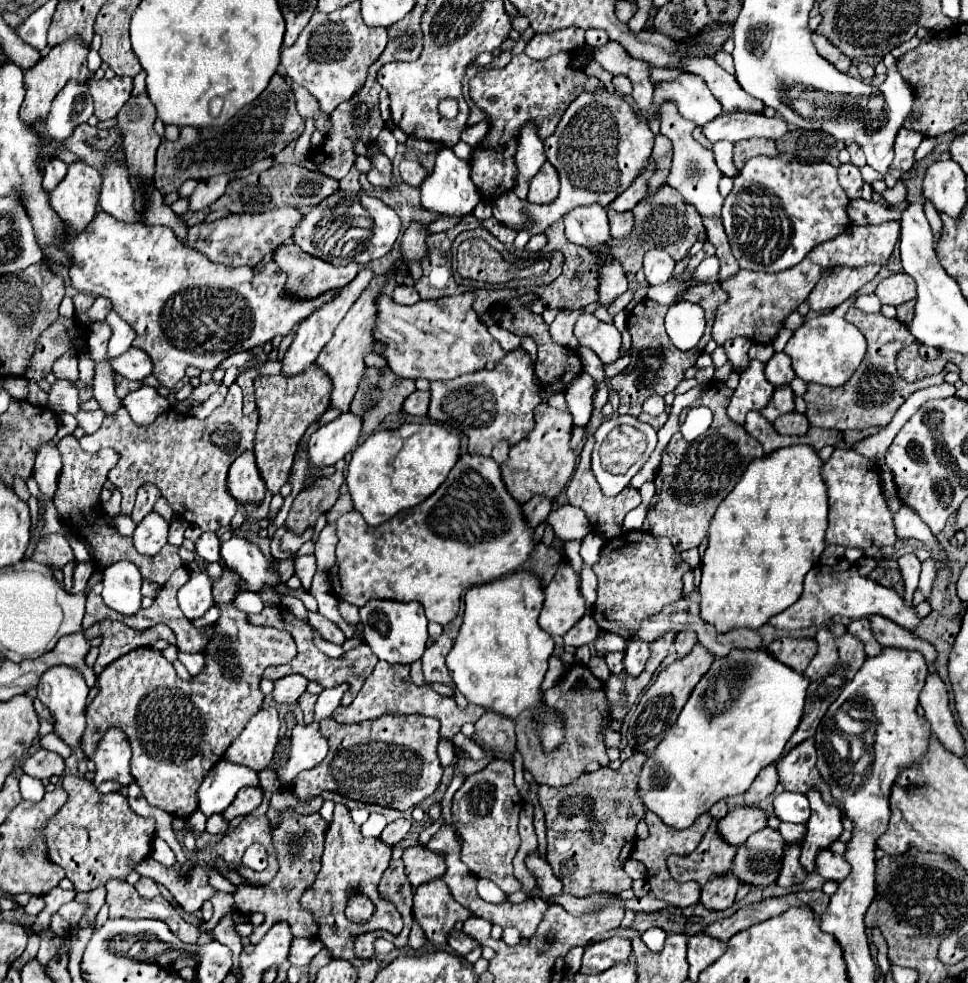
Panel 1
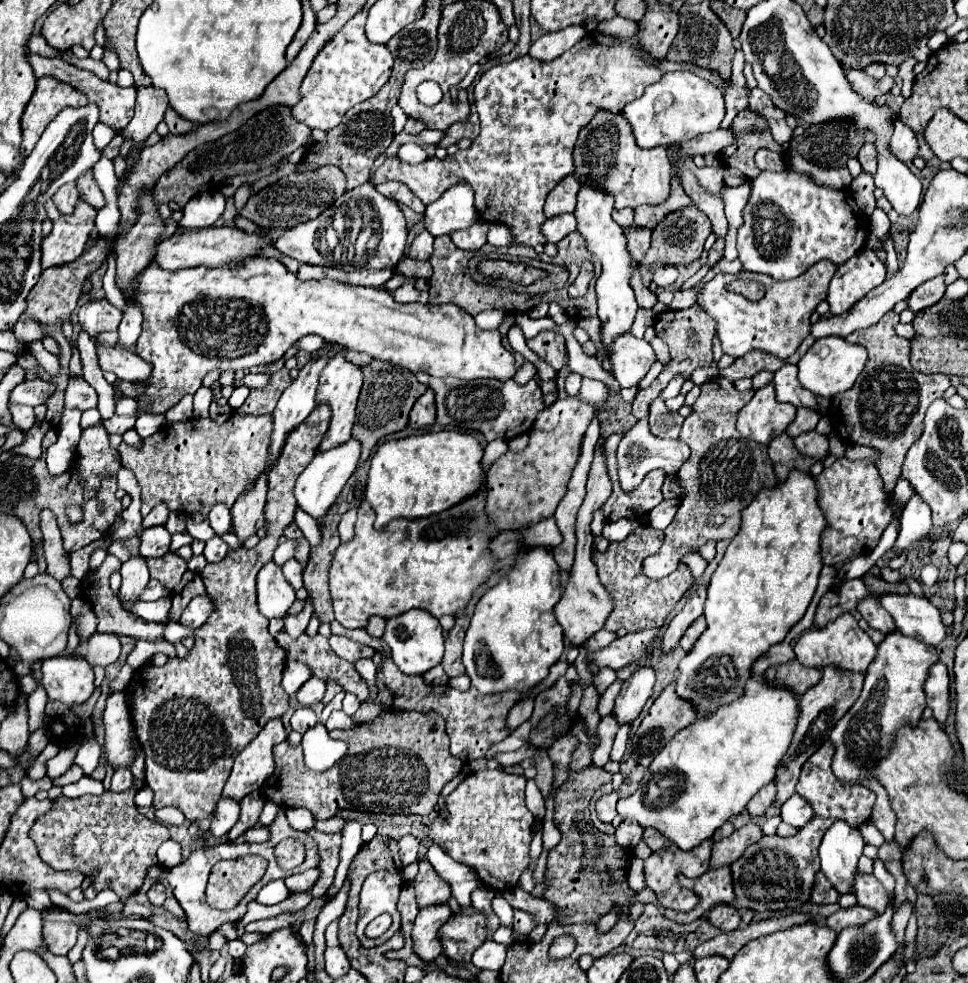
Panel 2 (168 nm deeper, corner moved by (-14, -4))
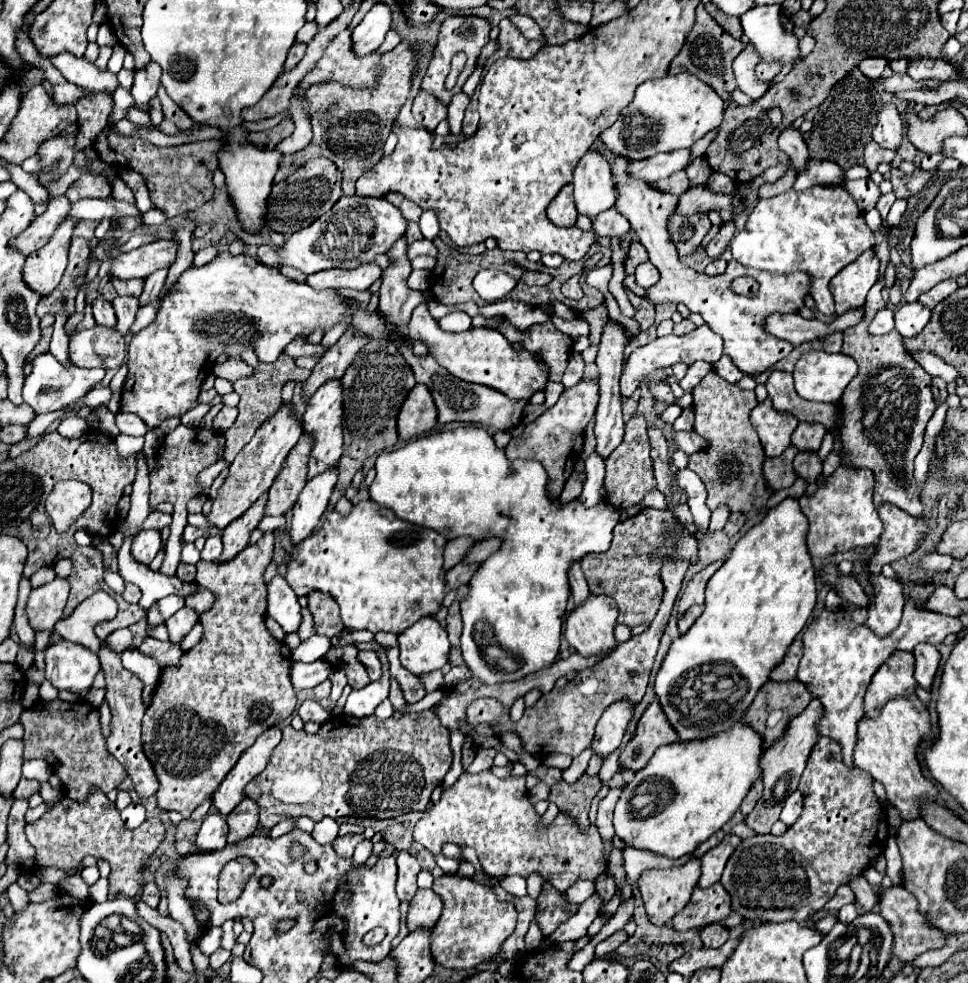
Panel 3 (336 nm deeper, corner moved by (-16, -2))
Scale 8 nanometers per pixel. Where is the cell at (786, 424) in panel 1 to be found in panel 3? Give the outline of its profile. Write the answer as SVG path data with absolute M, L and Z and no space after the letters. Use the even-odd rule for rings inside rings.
M798 453L794 459L794 473L804 479L806 483L814 483L818 479L818 475L822 473L822 463L818 459L816 453Z

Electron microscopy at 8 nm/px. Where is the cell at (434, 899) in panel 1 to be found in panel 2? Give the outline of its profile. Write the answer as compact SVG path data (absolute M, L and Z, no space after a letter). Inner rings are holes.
M448 903L444 905L428 905L422 907L418 911L418 917L414 921L414 929L412 929L412 939L414 939L414 949L416 953L432 963L444 949L442 943L438 939L438 929L450 919L452 909Z

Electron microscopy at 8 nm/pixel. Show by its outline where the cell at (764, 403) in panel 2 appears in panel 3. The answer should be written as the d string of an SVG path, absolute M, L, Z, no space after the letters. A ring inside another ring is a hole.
M764 401L752 409L750 423L760 437L764 455L778 457L790 445L790 435L794 433L798 419L794 415L780 415L774 411L772 403Z

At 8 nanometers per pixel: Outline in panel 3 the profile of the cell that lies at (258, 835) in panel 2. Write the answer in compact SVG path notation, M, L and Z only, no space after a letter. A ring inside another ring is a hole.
M292 819L280 821L280 823L278 823L274 829L270 829L270 837L272 837L272 839L276 839L276 837L282 837L282 835L290 833L292 829L296 829L296 825L294 825L294 821L292 821Z

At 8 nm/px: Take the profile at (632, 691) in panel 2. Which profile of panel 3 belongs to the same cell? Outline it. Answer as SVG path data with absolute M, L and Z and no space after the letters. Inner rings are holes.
M614 703L612 707L608 707L608 711L604 711L596 725L594 741L590 745L594 755L606 759L620 747L622 737L626 733L626 725L632 719L632 711L634 707L630 703Z

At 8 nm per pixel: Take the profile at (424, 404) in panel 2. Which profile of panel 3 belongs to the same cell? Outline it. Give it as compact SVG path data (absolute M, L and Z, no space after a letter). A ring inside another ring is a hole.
M416 383L398 411L398 437L410 441L436 425L438 413L428 387Z

